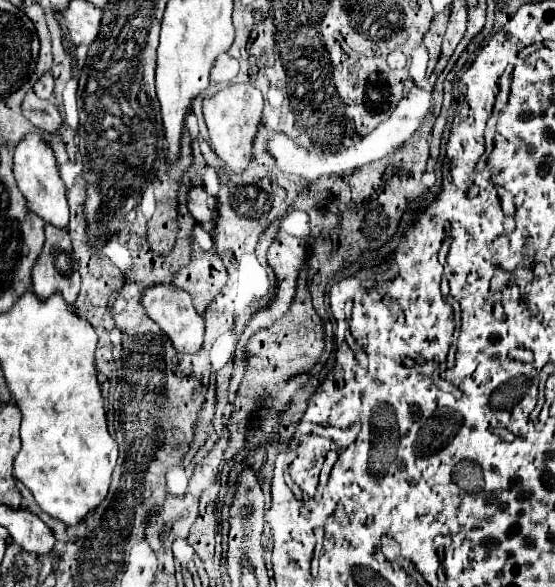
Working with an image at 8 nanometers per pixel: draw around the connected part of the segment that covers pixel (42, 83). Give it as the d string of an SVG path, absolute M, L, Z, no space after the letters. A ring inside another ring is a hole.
M45 73L37 83L35 83L35 93L41 99L51 99L53 97L53 75Z

